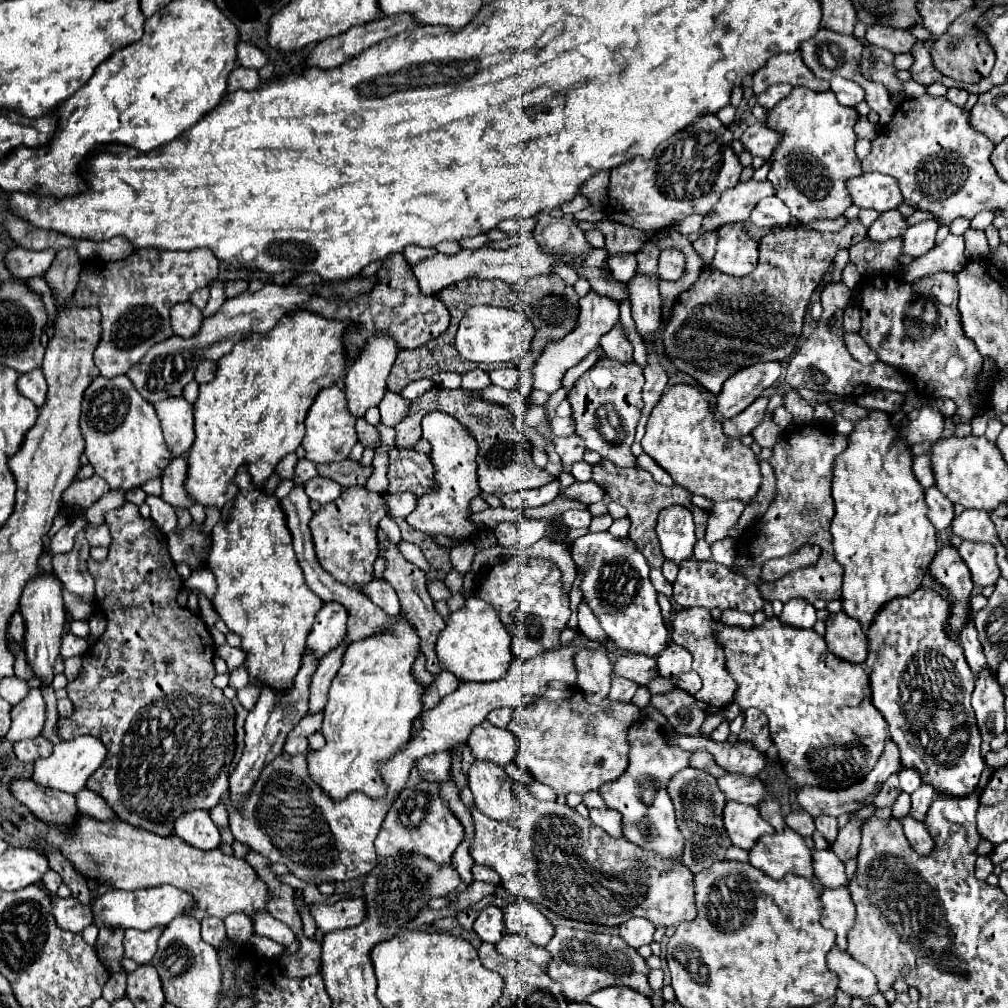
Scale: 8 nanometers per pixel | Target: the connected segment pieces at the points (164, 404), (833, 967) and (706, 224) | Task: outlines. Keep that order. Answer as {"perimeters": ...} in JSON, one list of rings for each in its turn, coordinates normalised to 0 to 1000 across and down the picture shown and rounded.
{"perimeters":[[[[179,394],[179,396],[163,396],[155,400],[153,406],[161,420],[161,428],[163,428],[167,445],[175,453],[185,451],[192,439],[190,402],[183,394]]],[[[827,939],[821,945],[821,959],[823,959],[823,963],[827,963],[833,969],[831,979],[839,987],[863,991],[865,987],[873,985],[871,977],[869,977],[869,969],[865,967],[865,963],[861,959],[857,959],[855,955],[847,953],[841,945],[831,943],[831,939]]],[[[744,178],[742,182],[732,182],[730,186],[724,186],[714,195],[714,201],[710,201],[710,205],[706,205],[706,209],[696,217],[696,227],[692,231],[685,232],[683,237],[688,241],[688,237],[696,233],[696,229],[706,229],[722,221],[740,219],[750,201],[764,193],[768,193],[768,186],[762,180]]]]}

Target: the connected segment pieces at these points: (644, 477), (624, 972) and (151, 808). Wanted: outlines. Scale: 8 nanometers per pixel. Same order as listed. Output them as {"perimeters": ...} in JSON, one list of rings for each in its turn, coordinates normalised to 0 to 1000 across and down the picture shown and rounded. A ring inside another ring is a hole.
{"perimeters":[[[[597,455],[595,459],[591,459],[587,463],[587,477],[593,479],[595,483],[599,483],[599,489],[615,499],[617,503],[623,505],[623,513],[625,513],[626,523],[624,526],[624,534],[635,543],[635,547],[639,549],[639,553],[643,555],[643,561],[645,563],[657,563],[659,557],[647,557],[647,525],[651,523],[651,513],[657,505],[665,503],[665,501],[675,501],[675,503],[681,503],[687,507],[688,511],[688,519],[690,519],[690,533],[692,535],[698,535],[698,525],[700,525],[700,517],[702,517],[702,507],[698,505],[692,505],[685,499],[685,489],[679,485],[679,483],[673,483],[673,481],[667,481],[667,483],[659,483],[655,479],[649,479],[647,471],[635,463],[623,463],[623,465],[617,465],[617,463],[611,463],[609,459],[603,459],[601,455]]],[[[552,920],[550,930],[542,938],[542,941],[548,945],[548,953],[544,955],[542,965],[546,971],[558,977],[560,989],[563,993],[579,993],[587,983],[595,983],[605,977],[621,977],[643,989],[647,985],[643,977],[645,961],[641,953],[631,945],[631,941],[623,939],[623,936],[619,936],[619,932],[615,932],[613,928]],[[560,947],[562,947],[562,953],[560,953]]],[[[125,499],[119,505],[107,507],[105,509],[105,519],[107,519],[109,531],[111,531],[111,541],[109,541],[107,555],[101,557],[101,559],[97,559],[93,555],[87,555],[85,561],[87,561],[89,570],[93,570],[93,576],[95,576],[95,596],[97,596],[95,600],[97,600],[97,606],[105,612],[107,620],[105,620],[105,626],[101,628],[101,632],[95,636],[95,640],[83,648],[83,662],[81,662],[81,668],[77,670],[77,674],[67,678],[67,682],[65,682],[67,691],[73,697],[73,707],[69,711],[60,711],[58,713],[58,729],[60,729],[62,735],[69,735],[69,733],[73,733],[77,729],[93,729],[93,731],[97,731],[103,737],[103,741],[107,743],[107,749],[105,749],[105,755],[99,759],[99,763],[87,773],[85,781],[89,785],[97,787],[107,797],[107,801],[113,805],[113,809],[117,813],[121,813],[121,814],[125,814],[125,816],[129,816],[133,820],[139,820],[143,824],[155,826],[159,830],[167,830],[167,828],[171,828],[173,814],[179,809],[183,809],[187,805],[192,805],[192,803],[208,805],[218,795],[218,791],[226,785],[226,767],[228,767],[228,757],[230,757],[230,751],[232,751],[232,741],[234,741],[234,735],[232,735],[234,705],[232,705],[230,697],[220,689],[220,684],[210,680],[210,674],[214,672],[214,666],[212,666],[212,660],[210,660],[214,640],[212,640],[212,634],[208,632],[208,624],[204,622],[204,618],[196,610],[192,610],[188,604],[179,602],[175,598],[175,590],[181,584],[181,572],[175,568],[171,553],[167,551],[167,539],[165,539],[163,529],[153,521],[151,515],[143,515],[133,499]]]]}

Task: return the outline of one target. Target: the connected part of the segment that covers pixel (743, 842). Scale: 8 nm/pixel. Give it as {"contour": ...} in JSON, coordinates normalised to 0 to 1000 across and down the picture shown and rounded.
{"contour":[[[720,795],[718,799],[718,820],[728,840],[744,842],[752,830],[766,826],[766,818],[758,814],[750,801],[738,797]]]}

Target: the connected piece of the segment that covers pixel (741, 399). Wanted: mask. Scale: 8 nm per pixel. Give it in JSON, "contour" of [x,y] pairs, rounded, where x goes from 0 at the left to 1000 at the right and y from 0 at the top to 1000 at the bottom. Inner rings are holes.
{"contour":[[[772,358],[736,364],[730,372],[720,376],[716,388],[710,392],[710,406],[720,416],[736,410],[766,380],[770,380],[774,370],[776,370],[776,362]]]}

